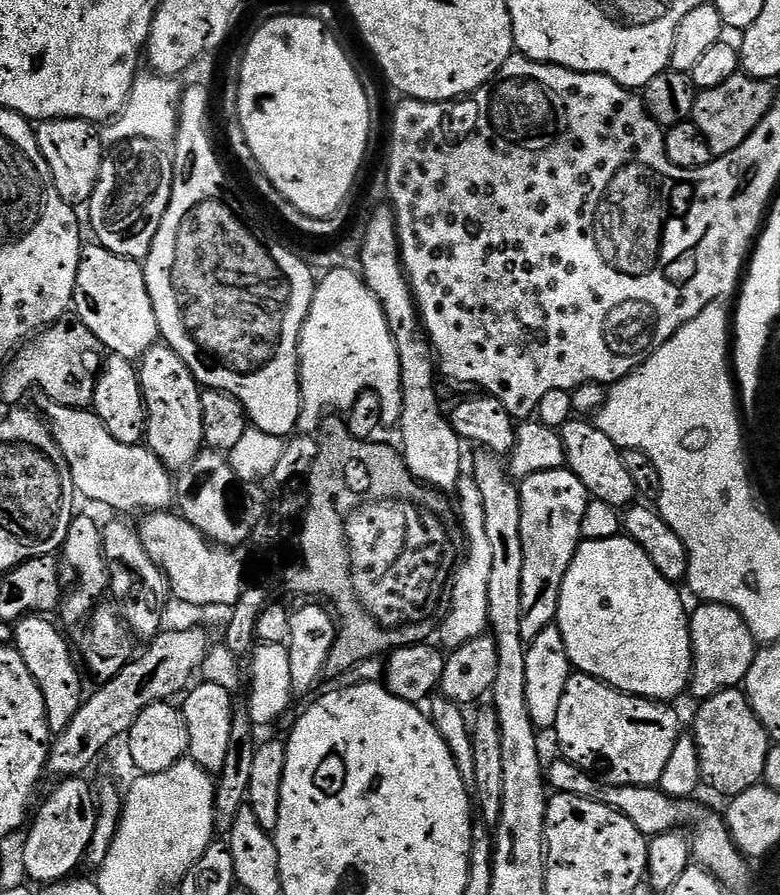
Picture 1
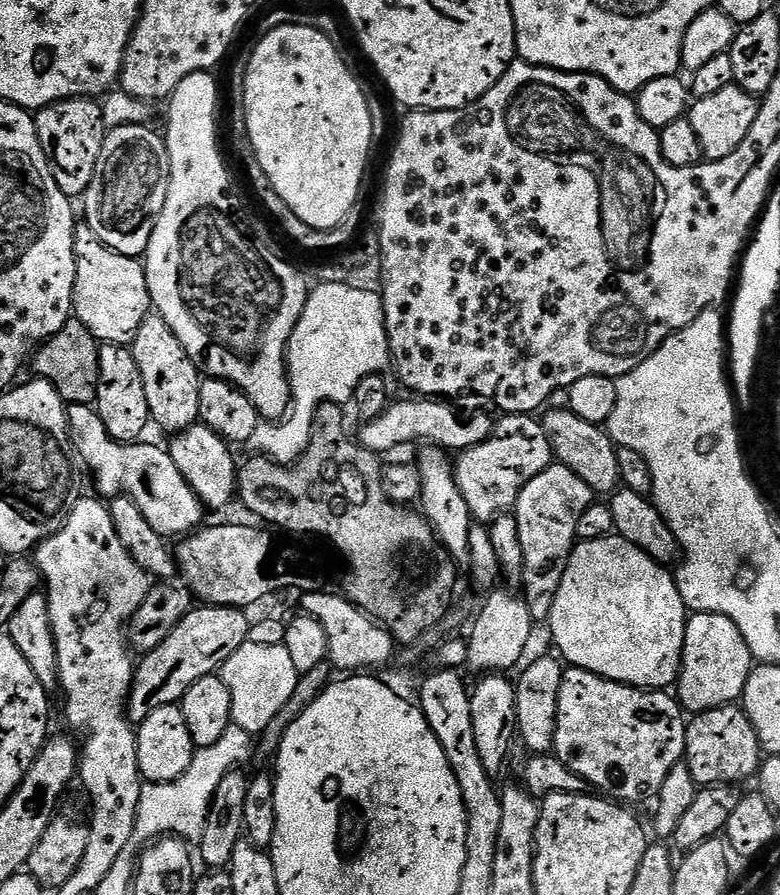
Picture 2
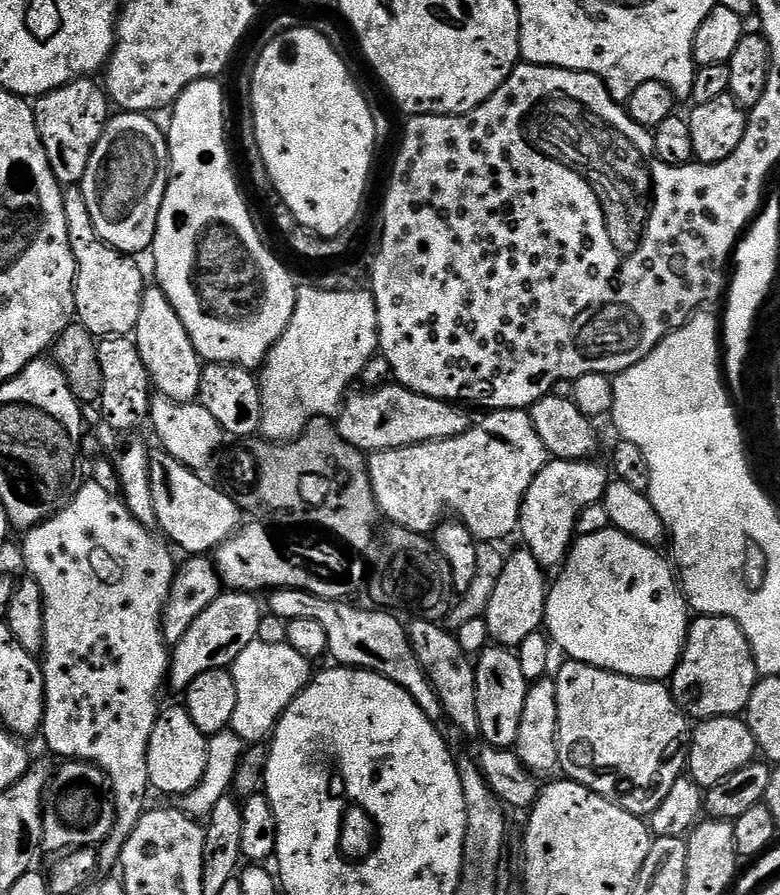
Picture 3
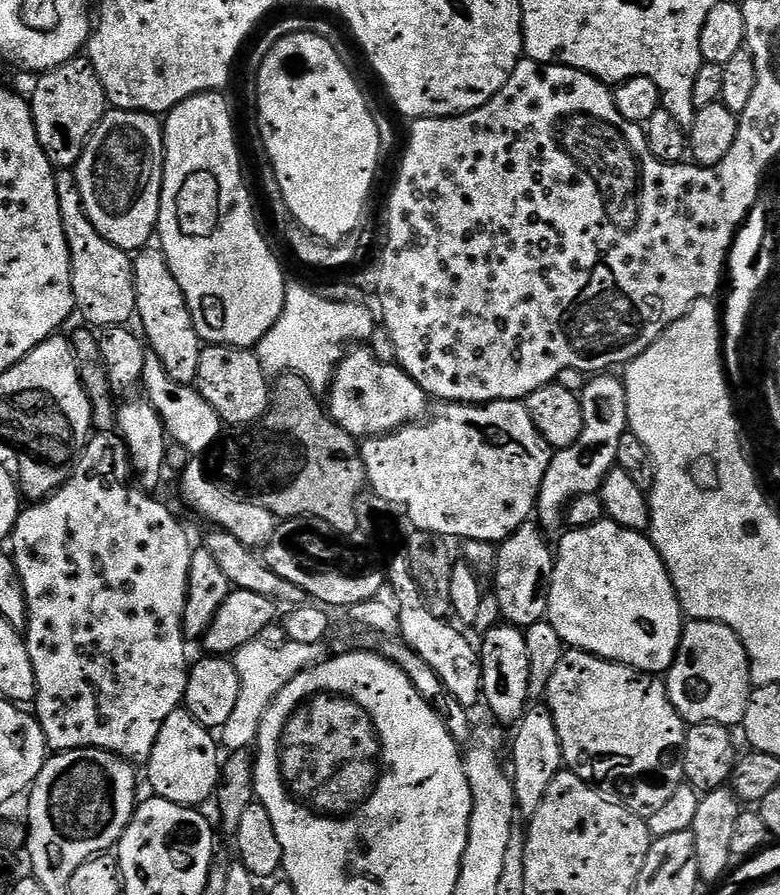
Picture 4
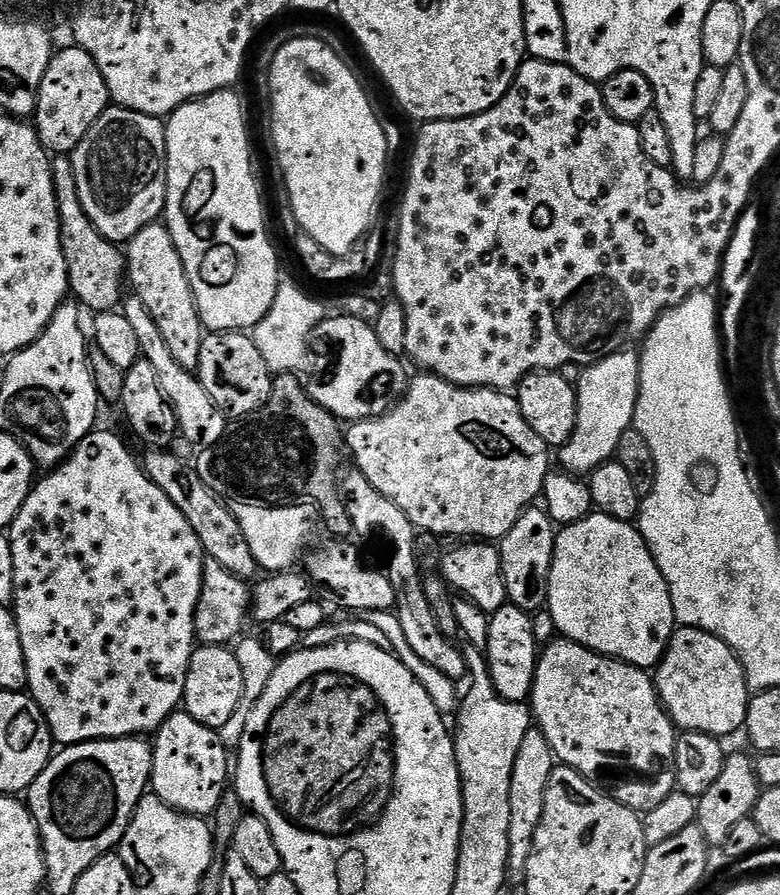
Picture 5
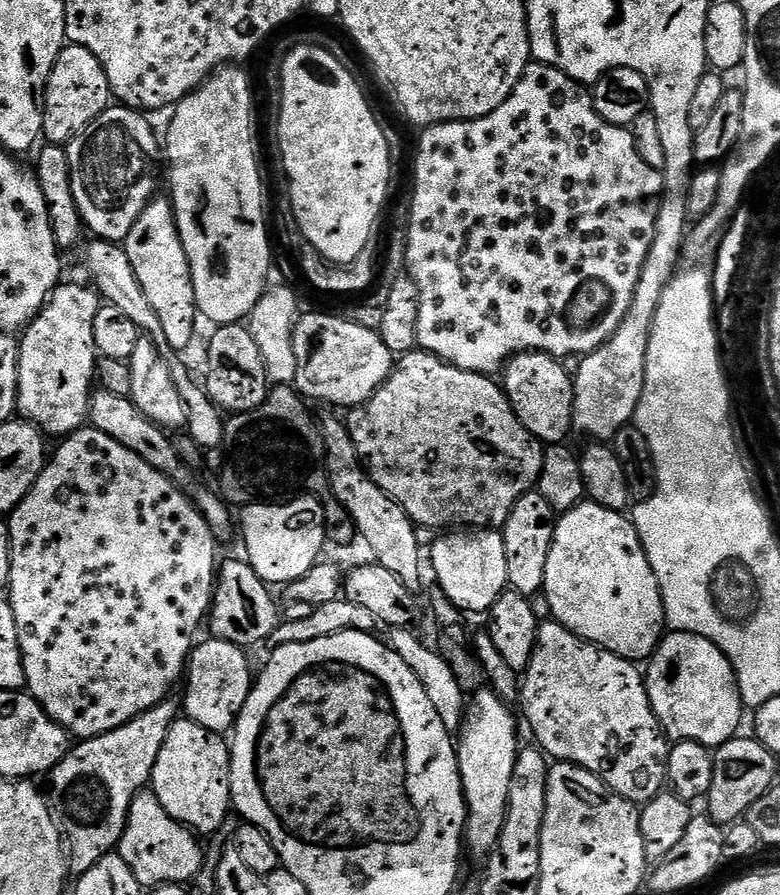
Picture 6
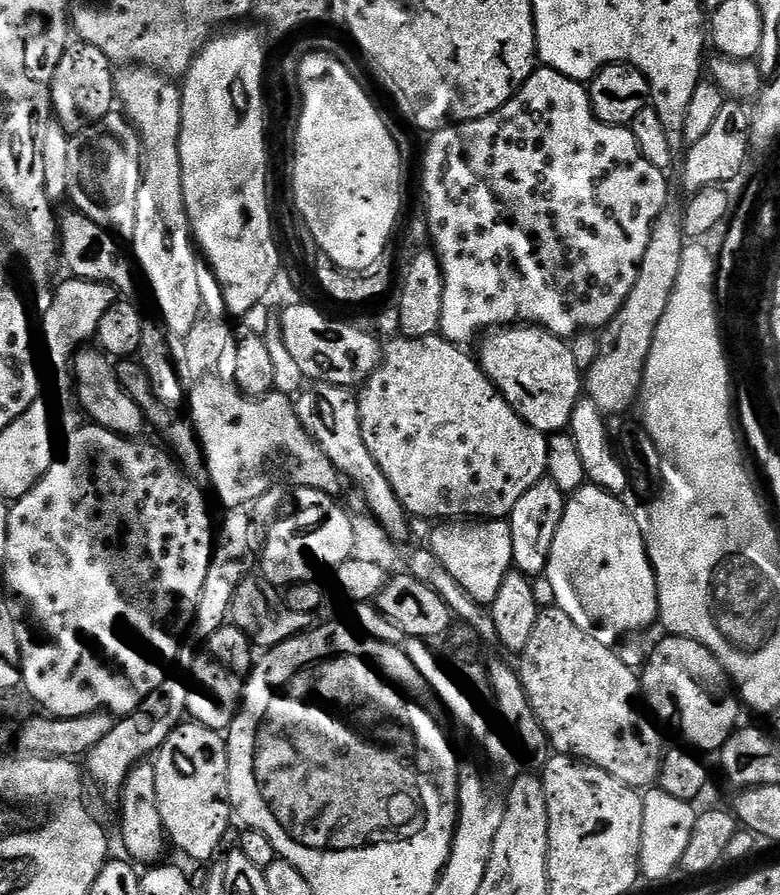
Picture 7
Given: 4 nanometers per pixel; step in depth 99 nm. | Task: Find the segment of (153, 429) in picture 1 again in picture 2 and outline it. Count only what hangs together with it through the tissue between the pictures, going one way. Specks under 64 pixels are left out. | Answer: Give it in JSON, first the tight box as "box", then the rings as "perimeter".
{"box":[131,314,202,434],"perimeter":[[[150,314],[138,326],[138,334],[131,342],[134,362],[138,362],[138,374],[142,374],[142,386],[146,386],[148,414],[153,425],[165,428],[168,434],[185,432],[190,425],[200,419],[198,410],[198,390],[202,373],[196,369],[194,362],[186,354],[182,342],[166,326],[158,314]]]}

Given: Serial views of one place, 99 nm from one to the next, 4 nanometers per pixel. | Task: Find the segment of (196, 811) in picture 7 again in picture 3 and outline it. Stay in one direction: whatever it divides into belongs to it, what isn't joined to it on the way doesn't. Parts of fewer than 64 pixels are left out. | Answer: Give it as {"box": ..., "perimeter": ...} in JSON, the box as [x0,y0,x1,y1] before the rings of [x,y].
{"box":[148,707,208,797],"perimeter":[[[165,707],[154,722],[154,730],[148,743],[148,782],[153,789],[165,792],[168,796],[184,797],[194,790],[198,782],[206,774],[208,765],[208,742],[198,726],[194,726],[194,718],[190,718],[187,707]]]}

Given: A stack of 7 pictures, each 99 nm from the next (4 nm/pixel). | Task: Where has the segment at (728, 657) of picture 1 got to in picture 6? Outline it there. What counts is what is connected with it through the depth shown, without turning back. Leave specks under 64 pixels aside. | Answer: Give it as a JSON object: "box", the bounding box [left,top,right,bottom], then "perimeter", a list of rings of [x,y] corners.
{"box":[646,631,746,750],"perimeter":[[[669,631],[652,653],[646,667],[648,667],[646,683],[650,706],[669,741],[689,740],[705,744],[710,750],[715,750],[741,731],[740,719],[746,715],[746,709],[744,701],[740,699],[740,687],[726,654],[722,654],[722,650],[714,646],[714,642],[698,634]]]}

